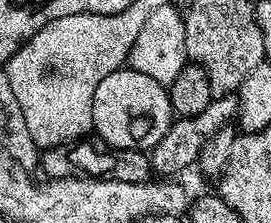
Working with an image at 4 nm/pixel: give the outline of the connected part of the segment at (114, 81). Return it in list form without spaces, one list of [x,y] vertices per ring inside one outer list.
[[[130,67],[105,75],[105,79],[97,83],[97,91],[93,91],[94,136],[113,149],[151,151],[169,131],[173,120],[167,90],[168,86],[157,83],[157,79],[149,79],[149,75],[141,75],[141,71]]]

